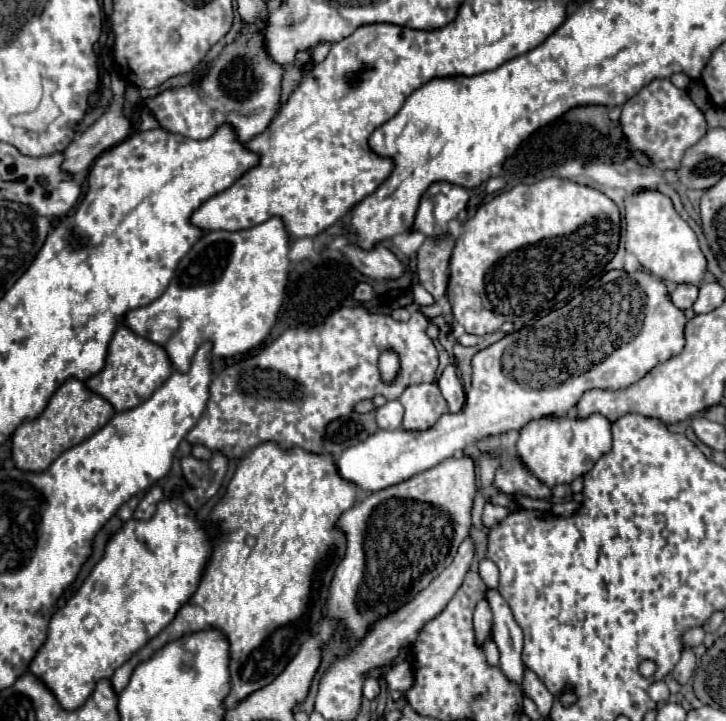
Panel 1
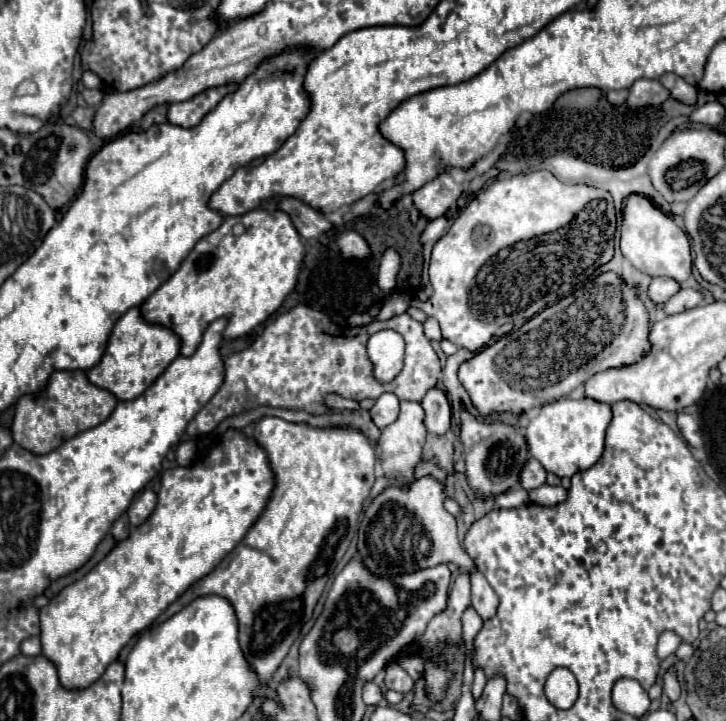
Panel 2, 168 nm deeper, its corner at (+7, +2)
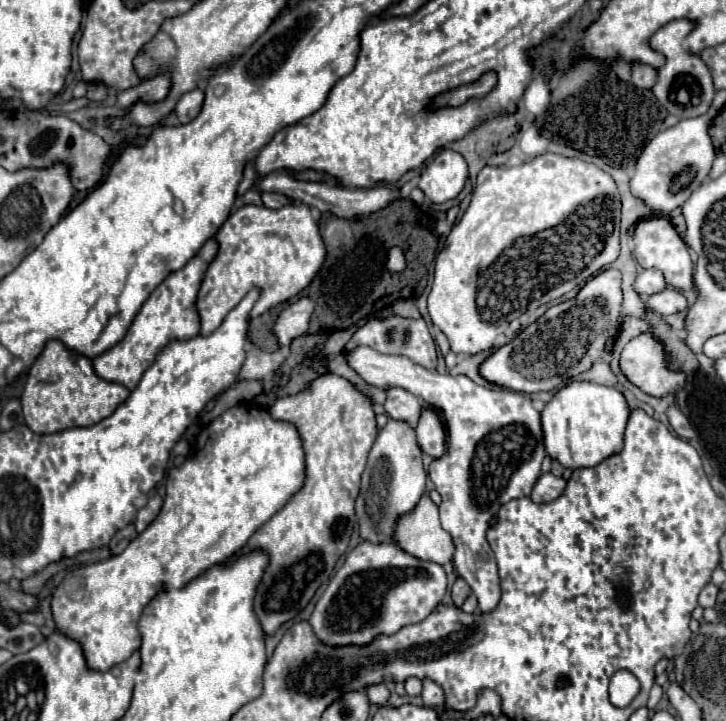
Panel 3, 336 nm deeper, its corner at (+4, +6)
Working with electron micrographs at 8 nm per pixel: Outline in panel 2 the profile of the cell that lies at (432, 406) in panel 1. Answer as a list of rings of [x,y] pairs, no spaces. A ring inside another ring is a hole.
[[[401,401],[401,413],[395,423],[383,429],[379,437],[379,465],[383,467],[385,475],[401,477],[401,485],[407,485],[413,477],[413,467],[421,459],[421,449],[427,439],[427,427],[423,425],[423,407],[417,401]]]

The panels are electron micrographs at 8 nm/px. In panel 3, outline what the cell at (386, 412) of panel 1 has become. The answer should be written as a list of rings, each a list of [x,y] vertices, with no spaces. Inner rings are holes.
[[[394,387],[394,389],[388,389],[388,397],[386,397],[384,409],[392,419],[404,421],[412,429],[416,429],[418,417],[422,413],[422,401],[416,395]]]

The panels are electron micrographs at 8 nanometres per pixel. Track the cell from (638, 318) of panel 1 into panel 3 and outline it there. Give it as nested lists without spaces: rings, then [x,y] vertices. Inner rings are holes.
[[[606,269],[592,277],[582,291],[556,307],[550,307],[536,323],[526,327],[512,343],[500,347],[490,355],[480,373],[490,383],[522,393],[552,391],[568,383],[572,377],[588,371],[592,363],[604,353],[606,341],[616,333],[618,313],[622,307],[620,271]],[[562,335],[562,339],[560,339]]]

